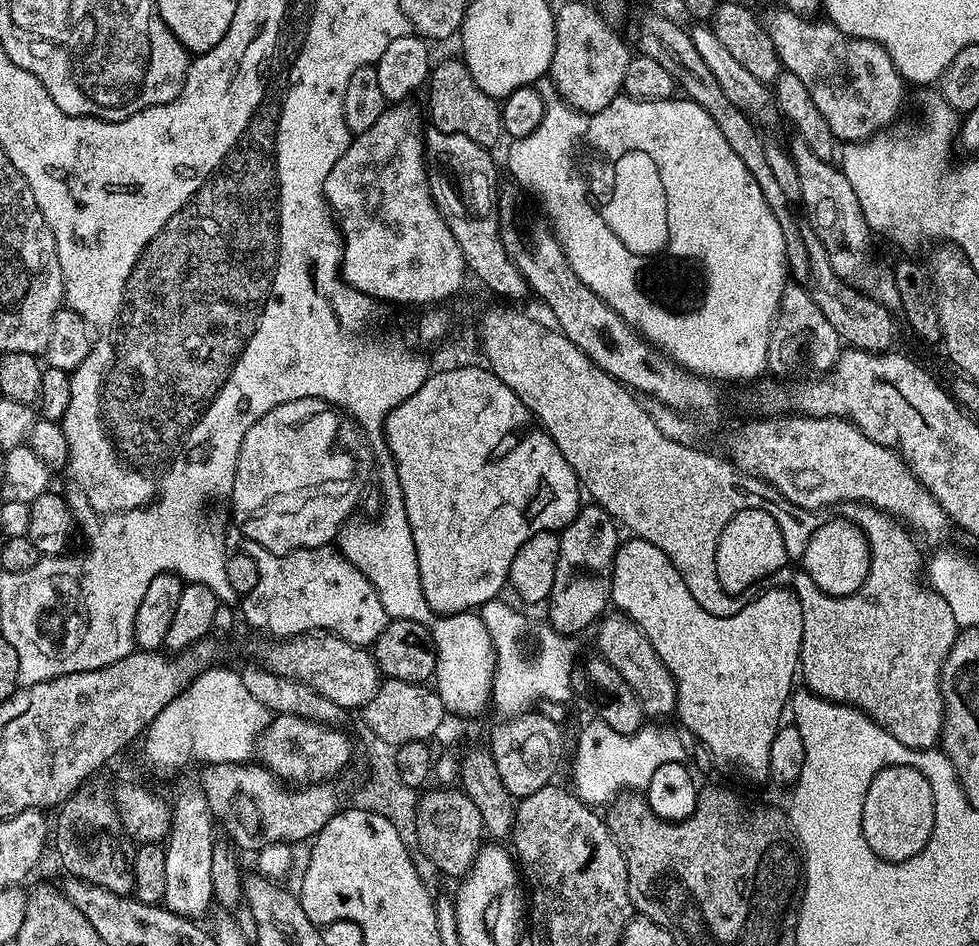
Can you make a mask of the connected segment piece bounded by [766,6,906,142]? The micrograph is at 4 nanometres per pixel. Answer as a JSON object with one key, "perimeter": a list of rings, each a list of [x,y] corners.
{"perimeter":[[[780,6],[766,22],[766,31],[770,42],[780,59],[783,71],[794,74],[798,82],[810,92],[814,106],[818,106],[818,114],[826,120],[826,126],[832,131],[837,141],[867,142],[877,134],[883,133],[896,120],[900,107],[904,104],[904,88],[906,81],[900,76],[886,50],[874,41],[856,40],[853,36],[842,34],[830,22],[812,24],[811,19],[795,16],[787,8]]]}

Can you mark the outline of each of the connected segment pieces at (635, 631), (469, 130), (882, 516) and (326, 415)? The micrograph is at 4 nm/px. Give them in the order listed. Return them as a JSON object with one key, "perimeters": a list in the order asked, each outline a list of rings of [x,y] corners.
{"perimeters":[[[[605,615],[599,621],[596,632],[596,648],[600,651],[599,659],[610,665],[614,672],[617,673],[632,688],[636,694],[640,709],[643,710],[645,717],[656,718],[652,716],[672,716],[676,711],[676,683],[673,682],[672,676],[666,670],[666,666],[656,657],[655,650],[650,646],[650,642],[639,628],[633,626],[623,615],[616,616]]],[[[459,59],[448,60],[440,65],[437,63],[427,79],[427,90],[428,116],[432,119],[431,127],[435,131],[460,134],[485,150],[492,150],[502,139],[501,105],[476,85],[468,68]]],[[[859,502],[843,505],[842,512],[845,517],[855,521],[863,533],[884,532],[884,536],[868,540],[869,550],[872,551],[873,548],[876,548],[876,550],[871,554],[869,572],[865,578],[864,585],[852,596],[844,596],[837,599],[835,604],[820,604],[820,612],[816,612],[816,616],[820,616],[820,620],[824,620],[824,624],[816,624],[816,628],[812,628],[812,632],[802,630],[799,667],[799,671],[802,673],[802,680],[808,683],[807,691],[813,696],[820,697],[821,701],[833,704],[847,704],[853,708],[859,708],[860,711],[866,713],[876,723],[878,728],[884,729],[887,735],[898,738],[898,742],[902,746],[906,746],[910,750],[935,749],[941,743],[944,731],[944,699],[940,693],[940,671],[958,635],[956,619],[950,610],[950,606],[946,606],[944,599],[926,583],[925,577],[922,575],[922,560],[920,564],[920,556],[916,553],[919,552],[918,545],[912,541],[911,535],[897,521],[885,513],[877,511],[876,508],[870,508]]],[[[295,400],[270,410],[246,430],[230,497],[232,516],[245,541],[262,546],[265,552],[286,556],[300,548],[331,545],[339,537],[341,528],[349,523],[351,512],[364,492],[368,464],[370,468],[370,460],[367,460],[370,448],[365,437],[357,434],[351,444],[340,419],[341,413],[331,404],[323,404],[321,400]]]]}

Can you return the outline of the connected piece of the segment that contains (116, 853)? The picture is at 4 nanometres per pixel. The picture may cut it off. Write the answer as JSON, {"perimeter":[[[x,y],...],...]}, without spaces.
{"perimeter":[[[94,784],[87,785],[64,801],[57,814],[54,844],[56,840],[56,854],[63,870],[68,872],[66,874],[107,892],[129,895],[133,891],[132,871],[127,855],[124,856],[120,842],[112,832],[119,829],[119,813],[111,795]]]}

